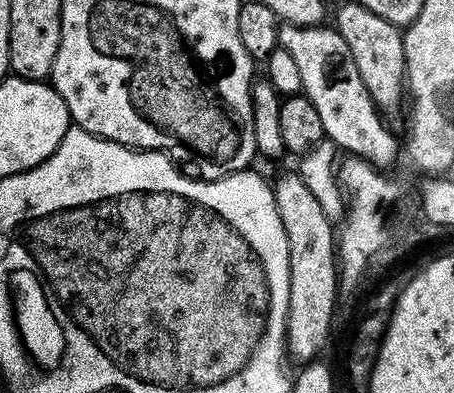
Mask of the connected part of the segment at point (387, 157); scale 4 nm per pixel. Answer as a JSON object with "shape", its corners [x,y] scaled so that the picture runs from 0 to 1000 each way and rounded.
{"shape":[[[621,59],[612,115],[628,122],[650,155],[650,168],[667,198],[663,234],[685,249],[703,303],[711,308],[718,349],[753,389],[793,397],[833,430],[857,433],[874,407],[874,356],[848,328],[848,316],[839,308],[841,288],[808,239],[800,198],[791,198],[782,148],[773,148],[773,117],[756,107],[740,69],[716,69]]]}

